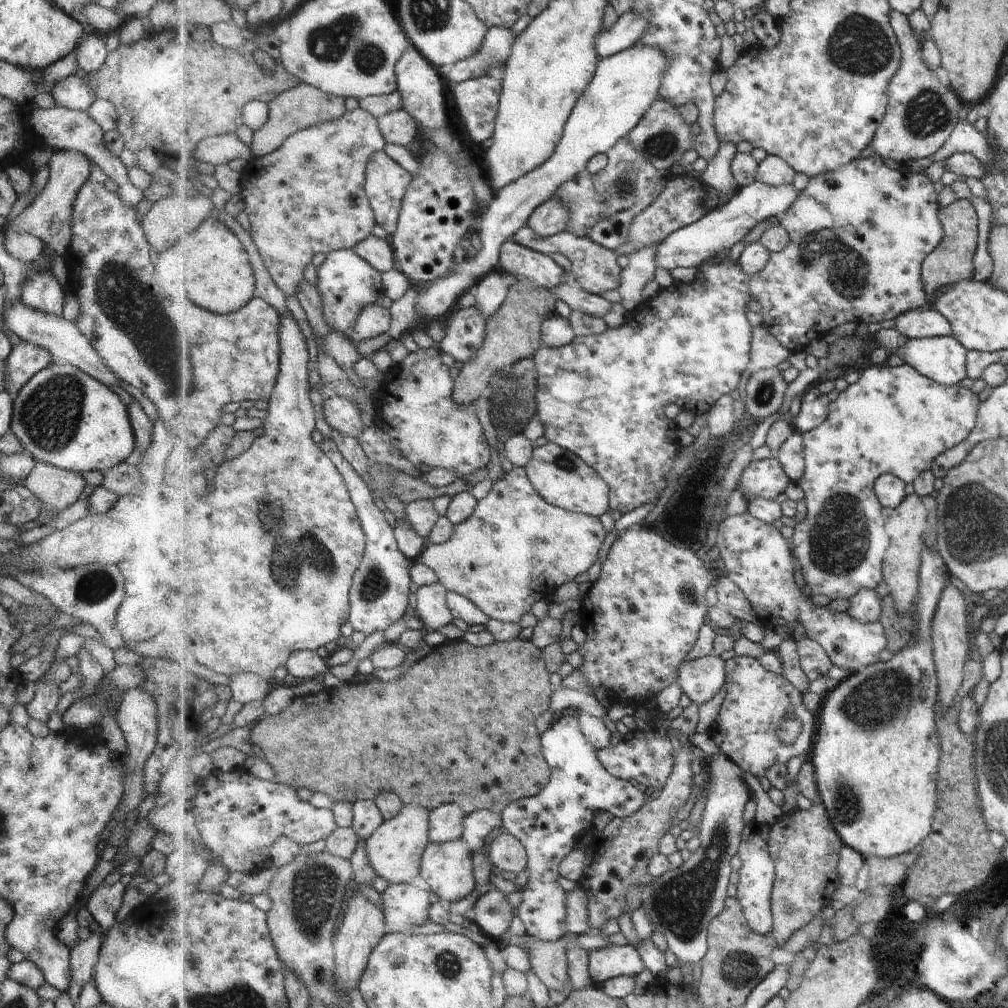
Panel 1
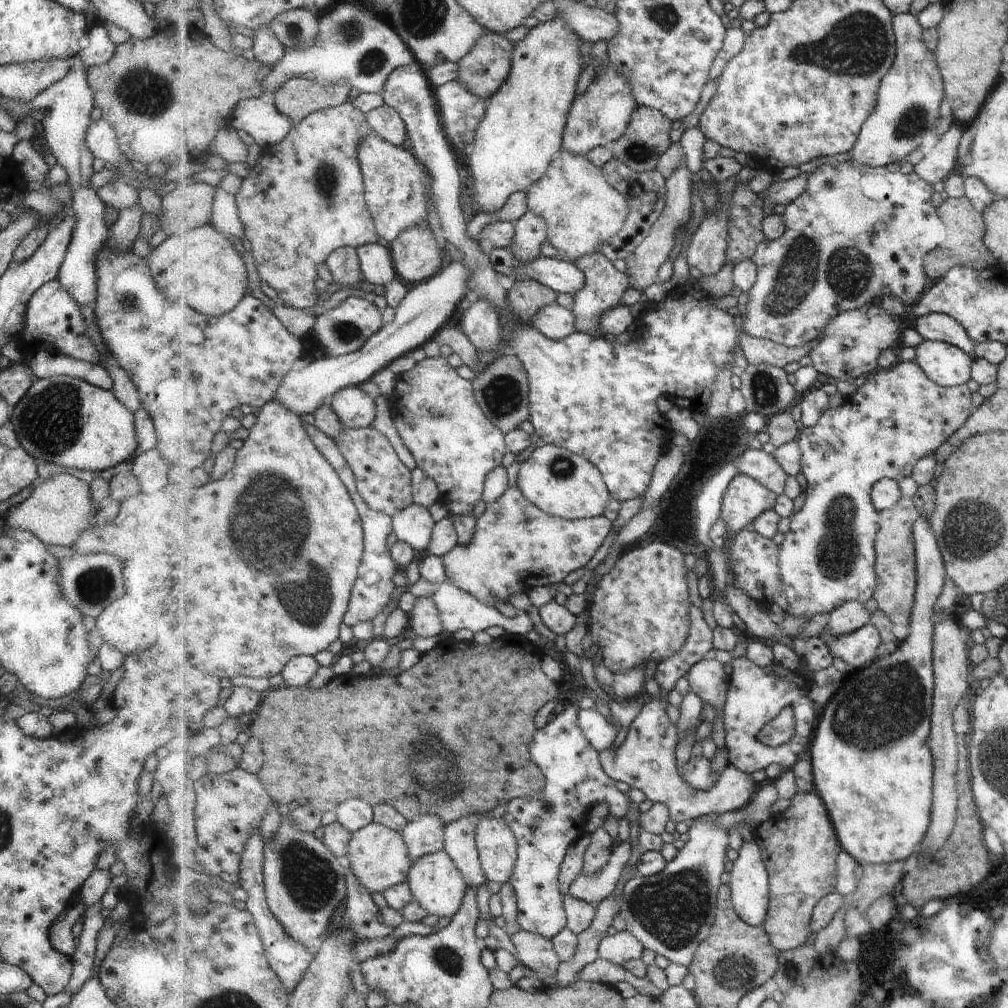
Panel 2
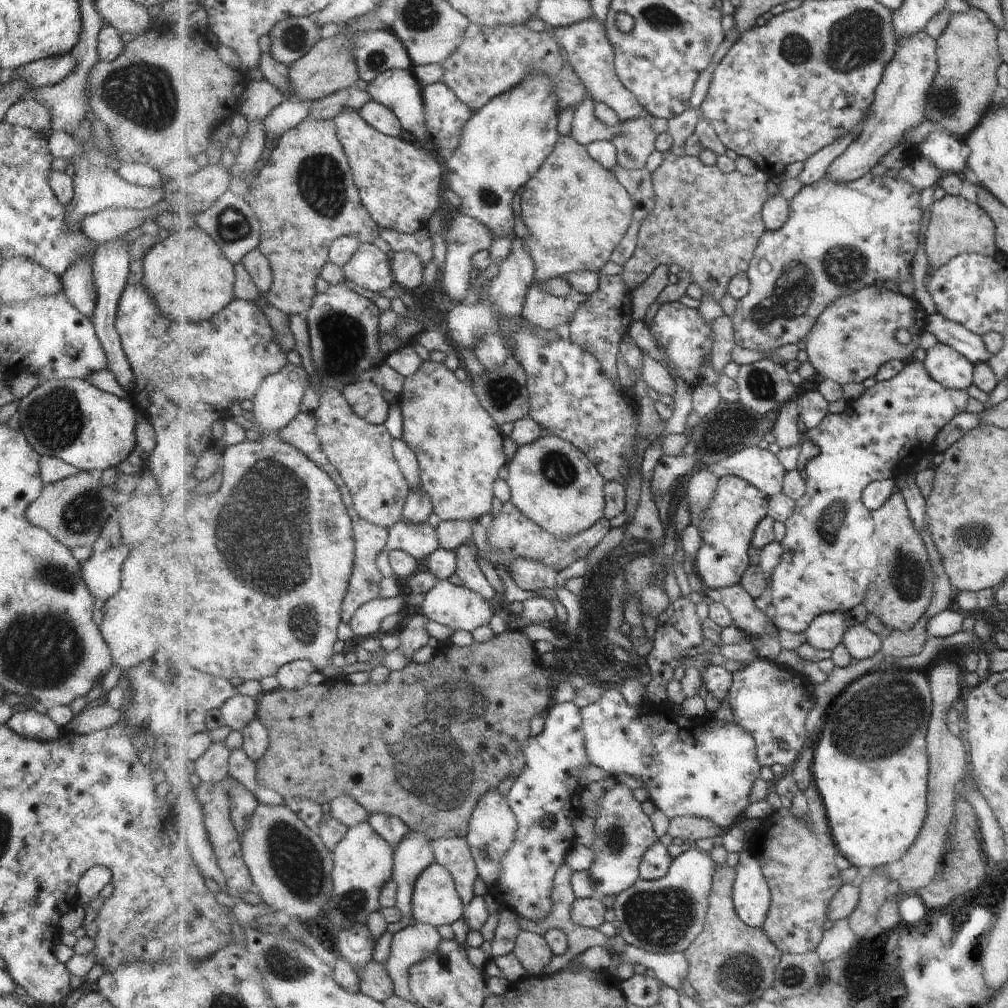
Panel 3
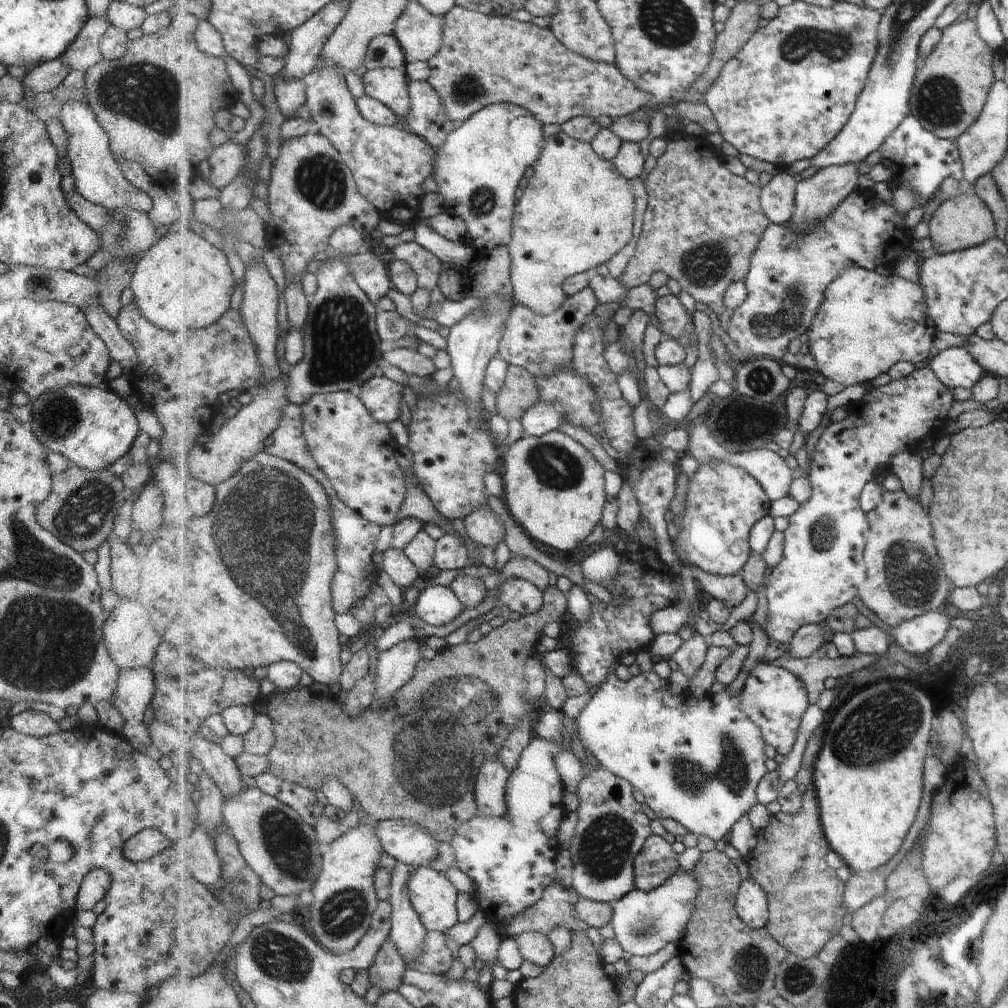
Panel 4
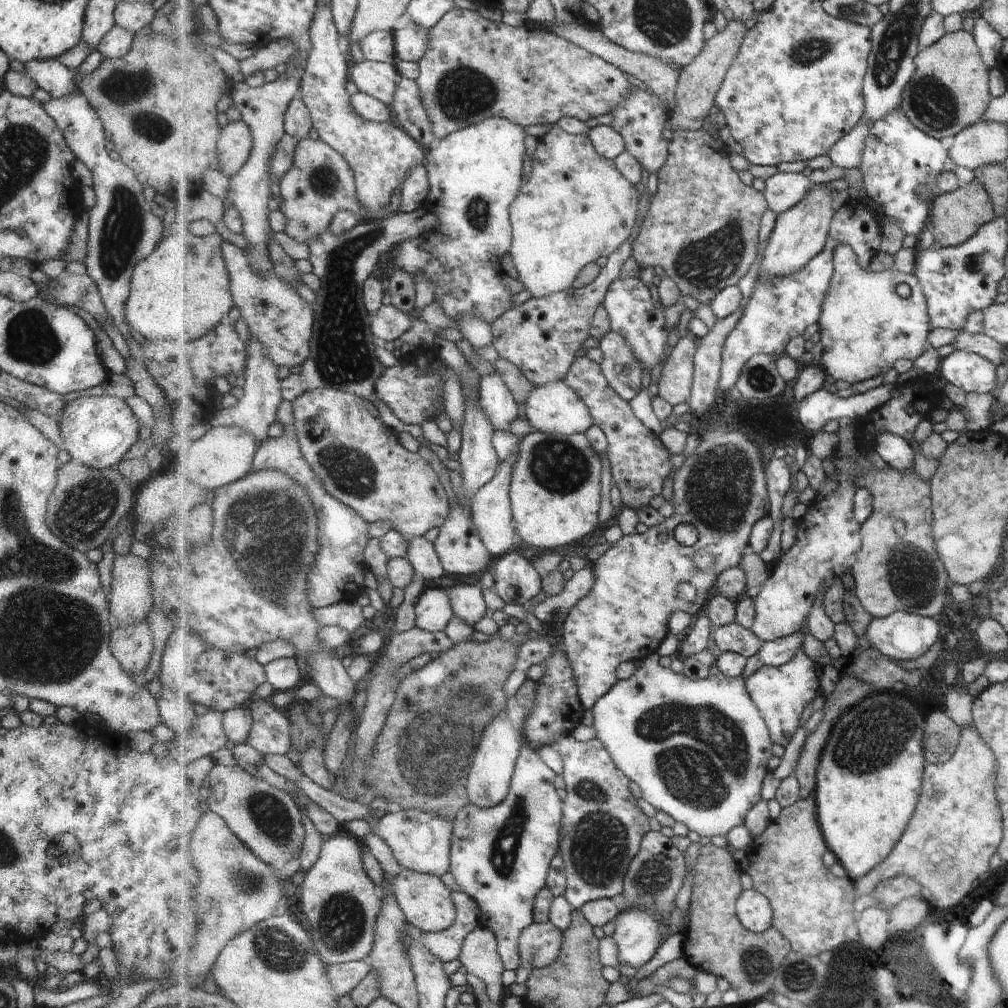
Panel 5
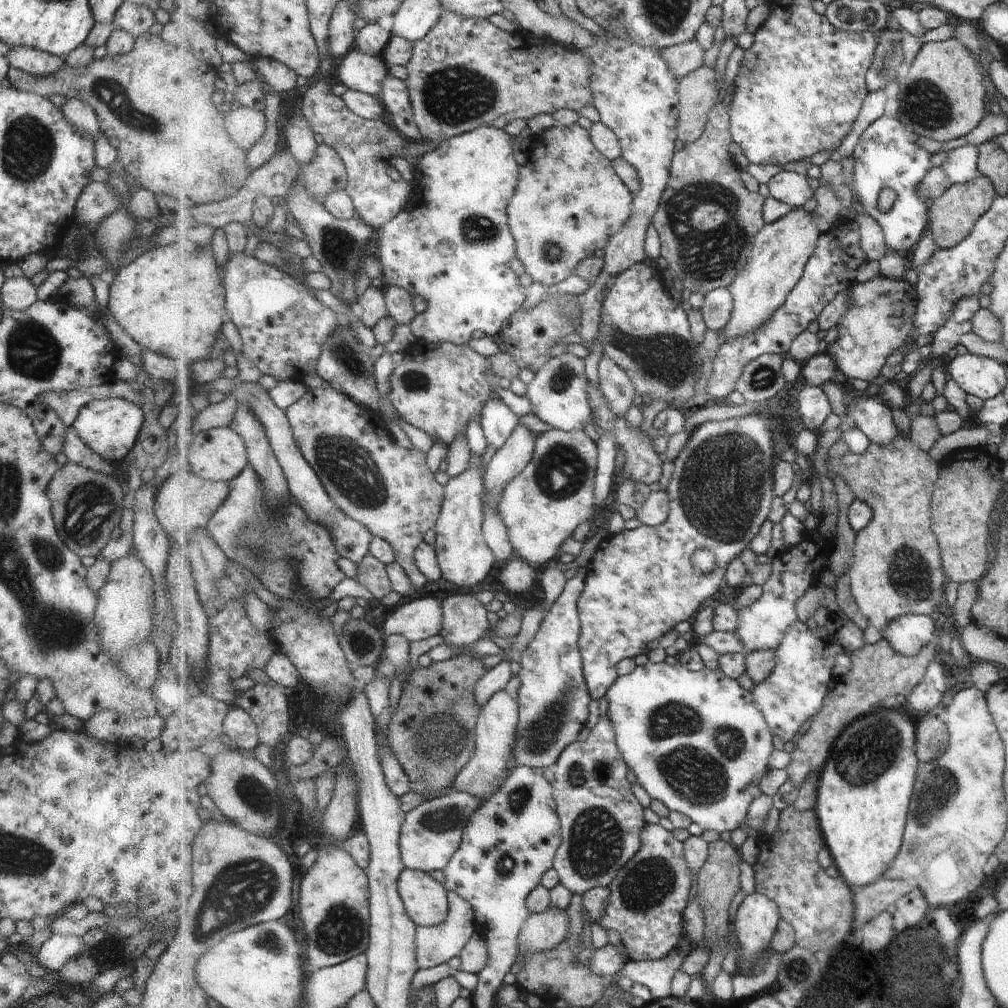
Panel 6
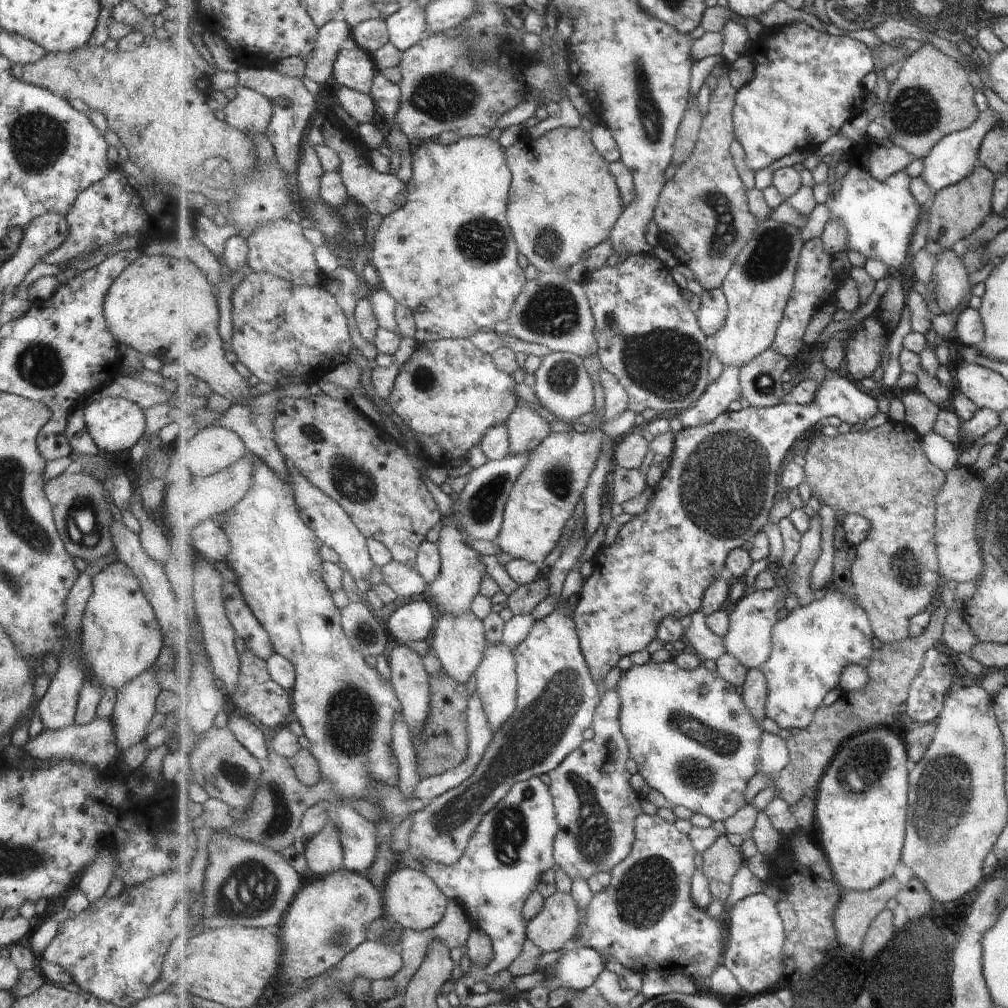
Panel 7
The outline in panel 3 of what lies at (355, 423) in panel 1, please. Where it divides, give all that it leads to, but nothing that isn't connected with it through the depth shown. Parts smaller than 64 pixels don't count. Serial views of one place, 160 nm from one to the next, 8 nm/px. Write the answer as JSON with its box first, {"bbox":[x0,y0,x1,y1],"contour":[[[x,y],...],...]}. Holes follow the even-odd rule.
{"bbox":[342,380,389,425],"contour":[[[369,380],[351,383],[342,389],[343,398],[349,402],[351,410],[365,418],[370,424],[383,425],[387,422],[389,402],[381,394],[383,387],[377,387]]]}

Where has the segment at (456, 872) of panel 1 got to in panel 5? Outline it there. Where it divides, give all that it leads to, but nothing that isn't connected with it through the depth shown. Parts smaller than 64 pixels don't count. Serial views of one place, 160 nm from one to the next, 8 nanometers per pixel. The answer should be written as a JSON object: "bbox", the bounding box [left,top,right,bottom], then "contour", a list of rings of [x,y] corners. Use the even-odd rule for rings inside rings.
{"bbox":[394,869,456,933],"contour":[[[405,869],[394,880],[394,891],[409,923],[432,933],[447,930],[454,925],[456,904],[452,899],[452,890],[443,884],[440,877]]]}

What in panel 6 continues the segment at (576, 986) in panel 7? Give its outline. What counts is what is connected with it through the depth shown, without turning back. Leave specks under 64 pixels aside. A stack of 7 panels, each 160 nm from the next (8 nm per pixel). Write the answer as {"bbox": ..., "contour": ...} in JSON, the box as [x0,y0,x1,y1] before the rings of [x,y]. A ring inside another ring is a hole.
{"bbox":[586,943,631,978],"contour":[[[608,943],[604,947],[595,949],[593,957],[586,963],[587,968],[595,976],[599,976],[599,978],[618,975],[631,961],[631,956],[629,956],[625,944],[621,945],[623,947],[623,954],[619,952],[619,948],[615,948],[613,944]]]}

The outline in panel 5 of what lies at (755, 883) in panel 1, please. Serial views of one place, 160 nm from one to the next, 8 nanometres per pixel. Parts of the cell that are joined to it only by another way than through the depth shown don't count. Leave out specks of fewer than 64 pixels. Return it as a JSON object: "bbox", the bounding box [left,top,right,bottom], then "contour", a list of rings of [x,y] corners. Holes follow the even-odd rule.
{"bbox":[737,888,773,933],"contour":[[[754,888],[741,893],[737,901],[737,916],[752,933],[762,933],[773,927],[772,903]]]}

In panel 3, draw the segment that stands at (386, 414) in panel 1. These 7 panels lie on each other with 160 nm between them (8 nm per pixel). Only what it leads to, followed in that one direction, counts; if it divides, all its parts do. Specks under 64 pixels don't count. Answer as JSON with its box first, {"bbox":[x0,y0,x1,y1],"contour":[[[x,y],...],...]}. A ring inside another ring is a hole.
{"bbox":[396,361,508,521],"contour":[[[425,361],[425,364],[421,366],[421,370],[414,376],[407,377],[405,380],[405,388],[401,394],[396,397],[396,401],[402,410],[402,423],[404,431],[402,432],[402,440],[413,450],[415,456],[417,456],[417,462],[419,462],[419,478],[421,478],[422,486],[431,496],[431,502],[433,504],[433,513],[435,513],[442,521],[479,521],[485,514],[491,512],[493,508],[493,484],[499,479],[499,472],[503,466],[508,465],[507,456],[505,456],[505,450],[503,450],[503,444],[505,444],[505,435],[500,427],[493,420],[489,412],[485,410],[483,404],[480,402],[480,398],[473,391],[470,382],[461,382],[454,372],[451,372],[447,366],[443,363]]]}

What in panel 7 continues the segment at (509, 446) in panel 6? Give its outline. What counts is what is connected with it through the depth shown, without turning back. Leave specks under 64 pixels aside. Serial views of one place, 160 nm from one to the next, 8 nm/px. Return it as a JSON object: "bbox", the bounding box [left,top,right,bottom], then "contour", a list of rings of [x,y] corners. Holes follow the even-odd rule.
{"bbox":[506,405,553,454],"contour":[[[519,405],[506,428],[510,437],[510,454],[533,452],[553,434],[549,430],[549,420],[529,406]]]}

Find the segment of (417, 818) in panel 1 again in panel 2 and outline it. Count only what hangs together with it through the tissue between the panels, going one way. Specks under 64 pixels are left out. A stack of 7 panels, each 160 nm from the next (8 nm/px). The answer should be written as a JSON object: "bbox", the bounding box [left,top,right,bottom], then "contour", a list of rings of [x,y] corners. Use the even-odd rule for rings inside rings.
{"bbox":[347,822,414,894],"contour":[[[375,822],[352,835],[347,857],[357,878],[373,894],[407,882],[409,871],[414,865],[403,834]]]}

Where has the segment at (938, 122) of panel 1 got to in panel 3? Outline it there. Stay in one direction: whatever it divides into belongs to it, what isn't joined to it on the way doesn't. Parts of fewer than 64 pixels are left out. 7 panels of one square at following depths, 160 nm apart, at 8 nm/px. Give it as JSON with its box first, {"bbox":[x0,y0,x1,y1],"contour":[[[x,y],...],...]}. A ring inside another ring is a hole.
{"bbox":[820,32,937,184],"contour":[[[919,32],[905,38],[898,48],[895,59],[884,71],[881,85],[876,91],[876,101],[872,105],[871,116],[865,120],[861,136],[853,142],[845,154],[829,166],[827,174],[820,180],[831,180],[837,184],[855,182],[865,178],[871,170],[885,158],[899,142],[909,134],[909,130],[925,121],[925,108],[929,100],[929,90],[936,78],[937,40],[926,32]]]}

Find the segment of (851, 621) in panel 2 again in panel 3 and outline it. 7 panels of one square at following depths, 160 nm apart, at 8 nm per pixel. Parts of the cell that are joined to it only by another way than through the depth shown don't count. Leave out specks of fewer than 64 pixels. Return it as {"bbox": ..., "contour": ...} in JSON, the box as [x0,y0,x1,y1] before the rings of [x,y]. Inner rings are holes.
{"bbox":[805,613,850,651],"contour":[[[826,613],[815,618],[812,626],[805,632],[807,644],[817,650],[833,651],[839,644],[844,643],[844,637],[850,626],[847,624],[845,613]]]}

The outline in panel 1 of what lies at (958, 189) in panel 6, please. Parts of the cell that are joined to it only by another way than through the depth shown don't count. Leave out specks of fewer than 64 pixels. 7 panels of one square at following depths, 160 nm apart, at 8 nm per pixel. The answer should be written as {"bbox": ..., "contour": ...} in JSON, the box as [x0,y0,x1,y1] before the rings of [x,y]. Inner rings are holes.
{"bbox":[922,199,979,297],"contour":[[[956,199],[950,205],[940,207],[940,221],[945,229],[944,241],[929,254],[922,266],[924,287],[929,297],[943,286],[956,285],[972,278],[972,256],[979,240],[976,214],[969,200]]]}

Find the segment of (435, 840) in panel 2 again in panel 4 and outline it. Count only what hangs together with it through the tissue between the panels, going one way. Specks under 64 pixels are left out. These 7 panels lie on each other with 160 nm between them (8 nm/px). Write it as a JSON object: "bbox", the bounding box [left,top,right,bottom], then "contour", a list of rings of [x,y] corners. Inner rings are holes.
{"bbox":[390,863,427,967],"contour":[[[397,863],[390,871],[392,876],[392,933],[391,940],[400,950],[405,964],[411,967],[414,960],[422,955],[422,946],[427,936],[427,927],[421,922],[419,913],[411,902],[408,887],[416,866]]]}

